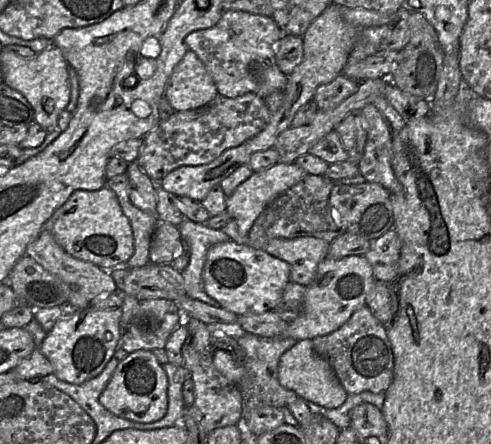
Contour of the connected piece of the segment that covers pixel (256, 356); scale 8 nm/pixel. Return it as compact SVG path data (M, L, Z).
M251 333L237 339L239 346L245 353L246 377L240 382L240 390L243 397L242 418L248 419L249 412L260 406L272 406L276 408L286 407L299 397L291 390L281 386L278 381L278 366L281 356L297 341L282 336L267 338Z

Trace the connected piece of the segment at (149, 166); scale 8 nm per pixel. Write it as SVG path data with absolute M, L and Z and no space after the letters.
M254 93L229 98L217 95L206 105L174 112L159 123L143 139L136 163L153 180L160 181L181 166L208 164L225 150L241 145L259 134L269 123L272 113L265 101Z

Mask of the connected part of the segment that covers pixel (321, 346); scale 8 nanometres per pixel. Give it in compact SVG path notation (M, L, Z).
M365 305L336 331L312 339L315 351L332 367L341 385L348 394L364 391L385 393L393 380L394 355L387 329Z

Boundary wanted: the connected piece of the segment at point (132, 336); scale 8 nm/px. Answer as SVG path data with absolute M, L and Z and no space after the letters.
M168 299L143 300L133 315L119 347L127 353L164 348L168 338L181 324L182 313Z

